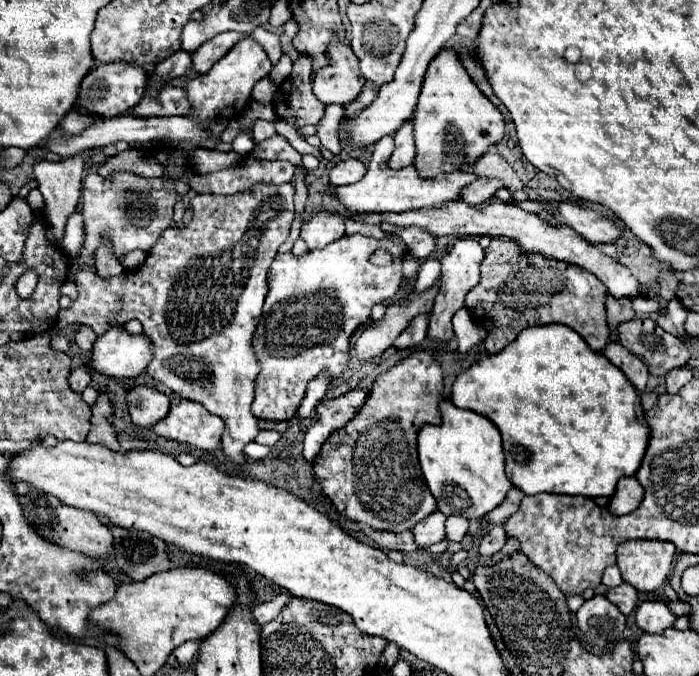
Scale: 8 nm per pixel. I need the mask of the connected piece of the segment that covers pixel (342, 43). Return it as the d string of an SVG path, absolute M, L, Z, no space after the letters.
M334 35L328 45L326 57L328 65L318 69L312 77L314 95L324 105L346 105L348 101L354 101L354 97L362 91L366 79L358 69L358 61L348 37L344 35L340 39L338 35Z

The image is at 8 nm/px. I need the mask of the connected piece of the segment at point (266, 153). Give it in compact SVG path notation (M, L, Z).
M274 135L274 137L270 137L270 139L262 141L262 143L258 143L252 153L256 153L256 157L264 157L264 159L268 159L268 161L272 161L272 159L282 159L282 161L290 161L292 165L298 165L298 167L302 165L300 153L298 153L298 151L288 143L288 139L282 137L282 135Z

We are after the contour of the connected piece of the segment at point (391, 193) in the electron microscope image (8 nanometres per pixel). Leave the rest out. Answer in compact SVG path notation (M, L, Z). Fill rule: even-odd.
M382 137L372 153L372 161L368 167L368 173L352 185L344 187L330 187L330 197L340 201L348 211L352 213L398 213L398 211L414 211L422 207L438 207L444 201L460 199L460 189L476 179L474 173L464 173L464 171L454 171L454 173L440 173L432 179L422 179L416 171L414 165L404 167L404 169L390 169L386 159L392 155L394 141L392 137Z

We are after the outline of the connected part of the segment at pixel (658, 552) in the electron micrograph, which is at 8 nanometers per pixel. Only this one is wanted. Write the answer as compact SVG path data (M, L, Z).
M632 539L618 547L618 567L628 585L650 593L666 583L674 555L676 547L668 541Z

